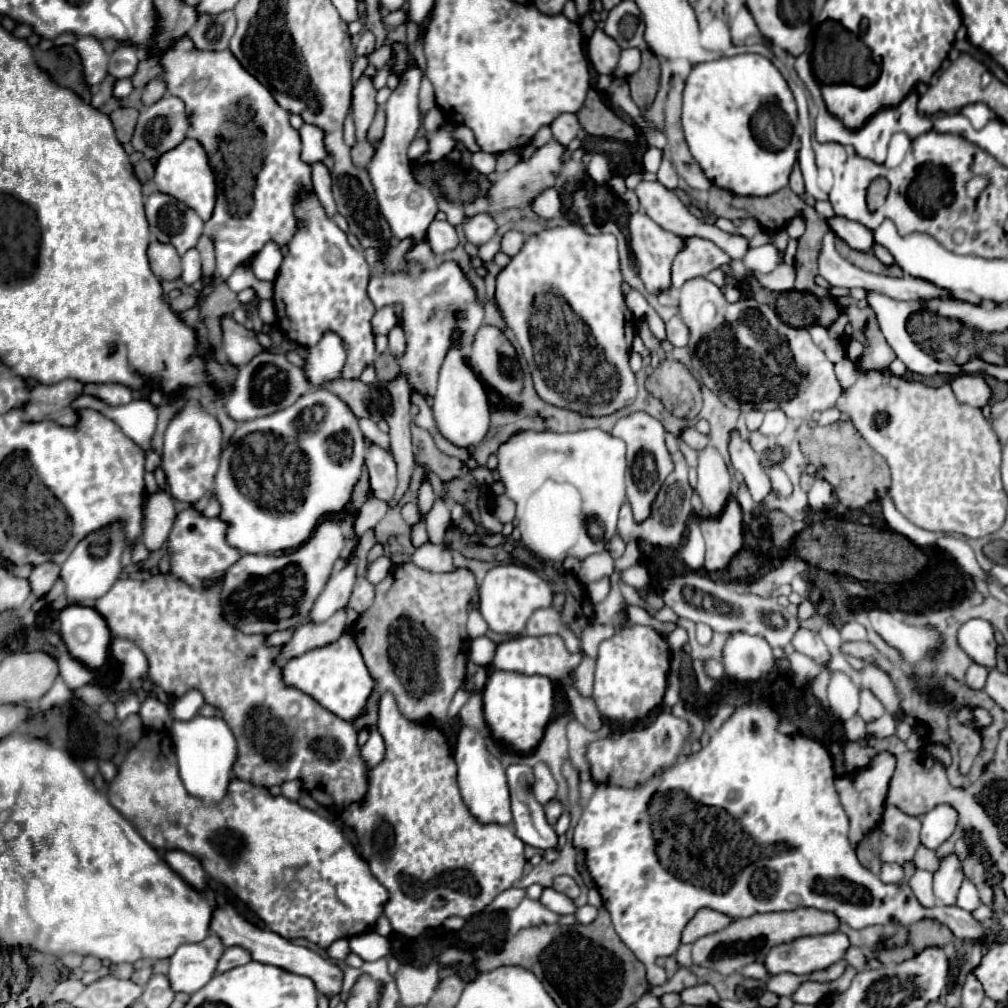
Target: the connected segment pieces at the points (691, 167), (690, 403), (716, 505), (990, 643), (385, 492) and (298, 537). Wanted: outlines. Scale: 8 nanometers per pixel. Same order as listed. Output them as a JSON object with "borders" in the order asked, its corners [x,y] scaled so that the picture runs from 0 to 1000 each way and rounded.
{"borders":[[[[669,76],[667,78],[667,88],[665,88],[663,100],[661,100],[661,136],[663,136],[665,156],[667,156],[667,162],[669,162],[671,170],[673,170],[673,174],[687,188],[702,189],[706,186],[706,182],[700,178],[700,174],[696,172],[694,164],[685,154],[681,138],[679,138],[679,132],[677,132],[677,122],[675,122],[677,90],[679,90],[679,82]]],[[[657,358],[641,376],[641,386],[653,394],[659,404],[671,414],[690,416],[694,410],[694,382],[675,358]]],[[[702,441],[692,451],[690,489],[704,513],[712,513],[724,493],[724,467],[718,453]]],[[[962,614],[950,624],[952,642],[964,652],[964,656],[986,662],[988,660],[988,634],[984,620],[976,614]]],[[[367,439],[363,449],[363,463],[367,467],[369,491],[379,497],[389,495],[393,485],[393,457],[389,451],[373,439]]],[[[321,386],[306,388],[294,400],[290,400],[288,404],[284,404],[280,408],[264,412],[262,416],[250,416],[250,418],[240,420],[234,426],[228,441],[220,447],[220,457],[218,457],[218,465],[214,469],[214,483],[212,483],[212,491],[216,493],[216,497],[220,501],[218,513],[226,515],[226,519],[230,519],[230,523],[226,525],[226,531],[224,531],[226,539],[236,543],[240,549],[254,549],[254,551],[256,549],[274,549],[274,547],[284,547],[284,545],[296,545],[300,539],[304,539],[308,535],[312,523],[317,519],[317,515],[321,511],[333,511],[333,509],[341,507],[341,503],[349,495],[351,481],[357,475],[359,461],[361,461],[361,432],[359,432],[347,404],[341,398],[337,398],[333,392],[329,392],[327,388],[321,388]]]]}

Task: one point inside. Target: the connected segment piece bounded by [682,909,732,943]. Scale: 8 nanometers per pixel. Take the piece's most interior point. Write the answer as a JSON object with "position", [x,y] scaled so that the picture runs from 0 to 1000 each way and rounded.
{"position":[700,914]}

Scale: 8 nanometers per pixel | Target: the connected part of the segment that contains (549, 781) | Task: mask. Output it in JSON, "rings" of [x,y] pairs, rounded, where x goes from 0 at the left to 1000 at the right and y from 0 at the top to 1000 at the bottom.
{"rings":[[[540,757],[530,759],[530,771],[532,771],[532,775],[528,779],[528,787],[530,787],[532,795],[542,799],[544,795],[552,793],[552,783],[554,781],[552,781],[552,775],[550,775],[544,759],[540,759]]]}

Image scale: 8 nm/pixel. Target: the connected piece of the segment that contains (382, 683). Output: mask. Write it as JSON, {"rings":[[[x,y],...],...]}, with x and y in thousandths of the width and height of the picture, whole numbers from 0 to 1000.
{"rings":[[[411,559],[393,561],[383,570],[383,574],[373,580],[371,600],[355,612],[349,624],[349,630],[361,650],[361,658],[367,666],[367,672],[371,674],[371,684],[363,695],[361,707],[349,715],[353,725],[365,723],[365,713],[375,711],[375,695],[383,686],[391,689],[397,707],[407,715],[423,717],[429,713],[431,715],[442,713],[444,699],[450,688],[462,676],[462,656],[464,656],[462,636],[464,634],[460,632],[458,626],[462,626],[466,592],[470,590],[470,586],[472,586],[472,576],[466,564],[452,563],[450,566],[444,566],[444,568],[429,568],[413,563]]]}

